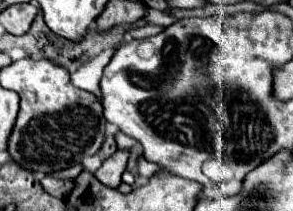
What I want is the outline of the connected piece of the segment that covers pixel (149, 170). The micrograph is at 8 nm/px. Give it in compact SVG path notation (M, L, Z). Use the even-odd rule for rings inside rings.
M139 156L139 160L137 160L137 172L139 172L141 176L149 178L149 176L153 176L157 170L159 170L157 164L151 164L151 162L147 162L143 156Z

